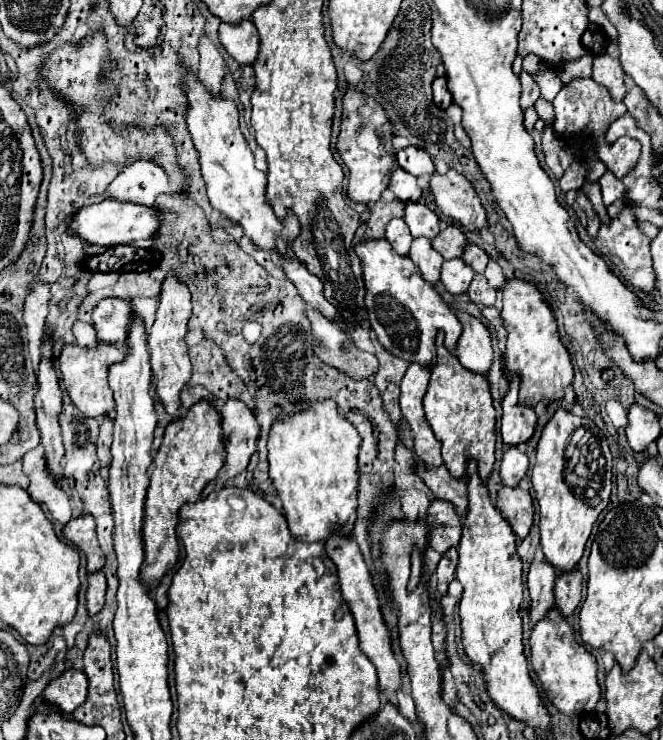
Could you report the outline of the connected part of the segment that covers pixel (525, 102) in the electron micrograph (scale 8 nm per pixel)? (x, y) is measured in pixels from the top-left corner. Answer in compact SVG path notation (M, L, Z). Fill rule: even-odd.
M522 72L520 76L520 82L522 82L522 96L520 96L520 106L522 110L534 106L536 98L540 96L540 90L538 90L538 84L534 82L534 78L528 74L528 72Z

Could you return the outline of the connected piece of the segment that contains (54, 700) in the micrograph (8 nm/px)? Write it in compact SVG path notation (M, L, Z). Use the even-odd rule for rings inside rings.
M68 668L58 678L52 678L42 694L48 704L54 704L62 714L74 712L88 694L88 678L82 670Z

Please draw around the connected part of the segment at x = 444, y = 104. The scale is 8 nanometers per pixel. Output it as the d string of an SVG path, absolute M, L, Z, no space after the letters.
M436 78L432 84L432 90L434 90L434 102L442 110L446 110L452 104L452 96L450 96L450 90L446 86L446 78Z

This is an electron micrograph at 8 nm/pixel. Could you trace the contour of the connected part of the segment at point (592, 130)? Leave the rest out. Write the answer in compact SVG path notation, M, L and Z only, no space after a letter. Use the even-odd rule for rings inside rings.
M592 78L586 80L572 80L570 84L566 84L558 96L554 98L554 132L568 142L584 142L584 144L576 144L582 150L576 150L576 154L580 158L584 158L590 150L594 150L594 154L598 156L598 160L602 160L606 164L606 168L610 172L614 172L616 178L624 178L634 164L638 162L638 152L626 152L626 150L612 150L606 140L604 134L610 128L610 124L622 116L626 112L626 104L624 102L616 102L612 100L608 88L596 84ZM610 150L610 152L608 152Z

